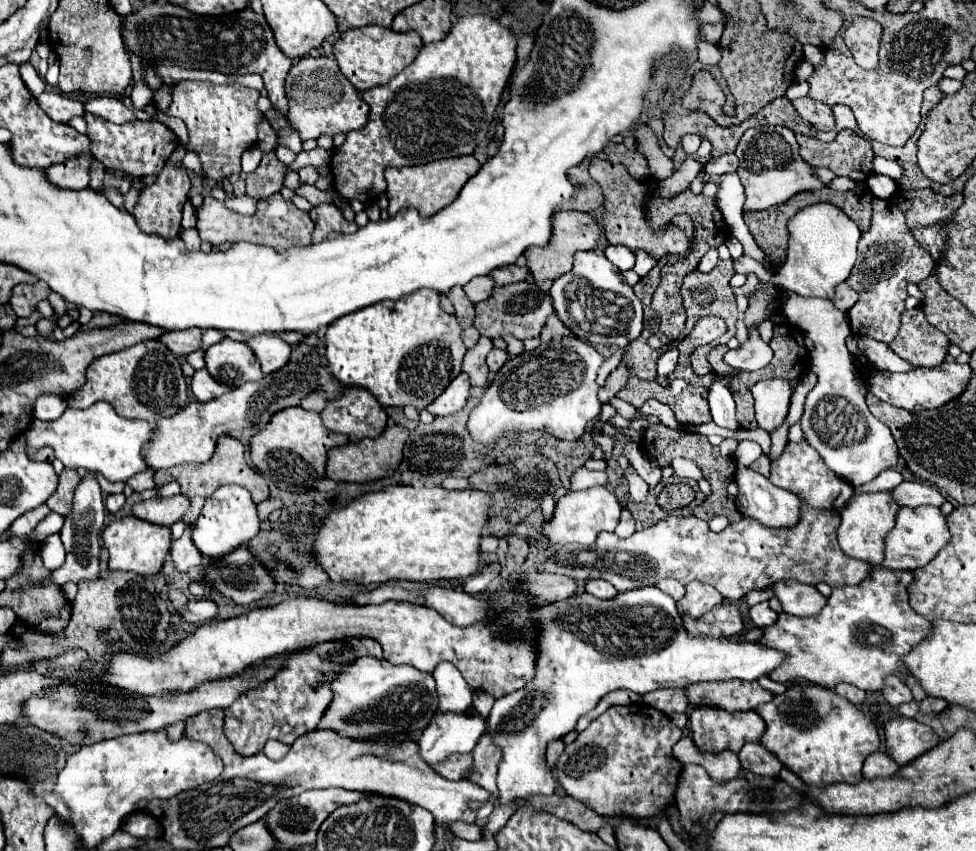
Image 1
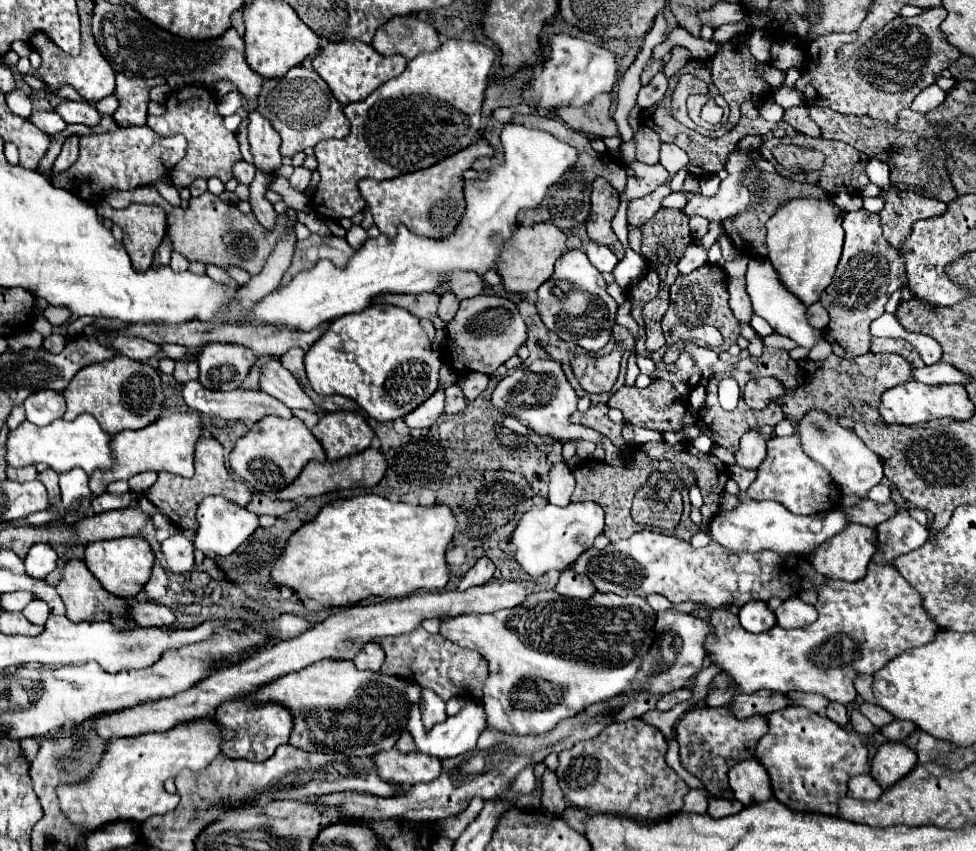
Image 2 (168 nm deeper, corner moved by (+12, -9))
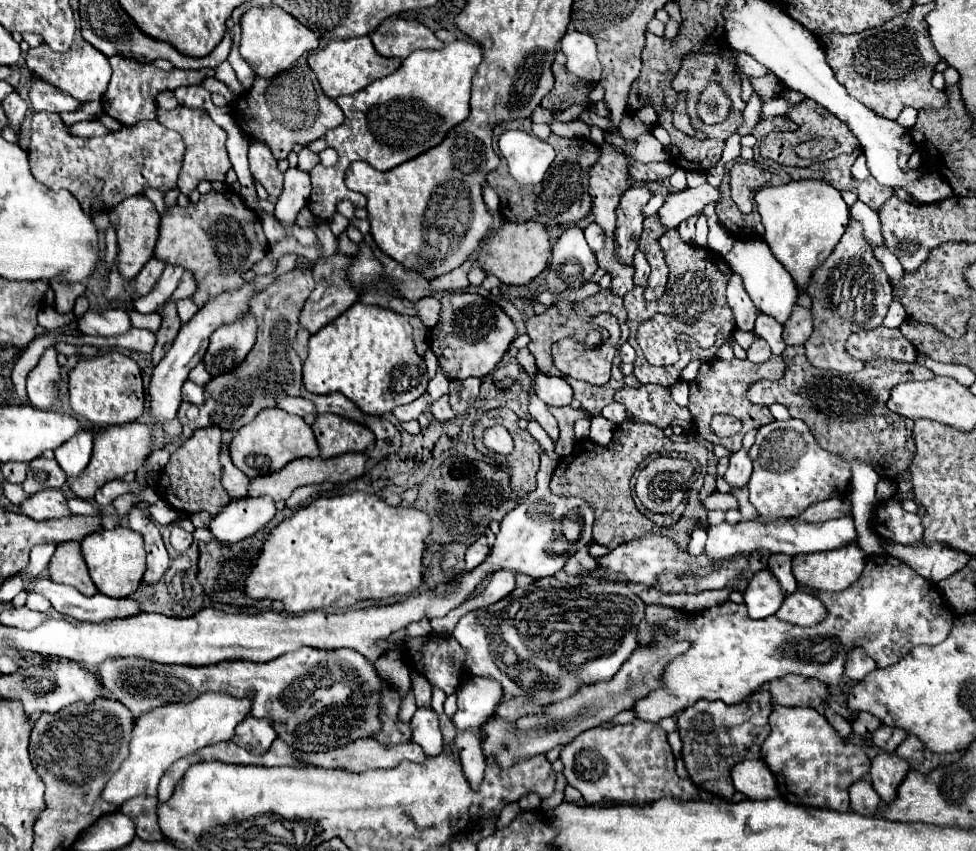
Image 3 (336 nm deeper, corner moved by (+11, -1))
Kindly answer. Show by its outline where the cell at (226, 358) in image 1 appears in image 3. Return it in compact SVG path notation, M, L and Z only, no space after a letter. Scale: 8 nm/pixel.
M248 312L234 324L220 326L210 336L210 346L204 356L204 366L210 376L228 374L240 366L256 342L256 322Z

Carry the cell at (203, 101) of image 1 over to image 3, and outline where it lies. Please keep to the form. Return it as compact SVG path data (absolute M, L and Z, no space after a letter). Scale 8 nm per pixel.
M174 108L174 110L158 110L156 120L164 124L166 128L172 128L180 132L184 144L186 144L186 154L182 162L182 170L178 176L178 188L182 194L190 194L200 180L220 180L224 182L226 172L232 168L228 152L226 152L226 132L208 116L206 110L192 110L192 108Z

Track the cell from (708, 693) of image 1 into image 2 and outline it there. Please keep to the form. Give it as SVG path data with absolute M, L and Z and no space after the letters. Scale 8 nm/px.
M759 690L753 694L737 694L733 702L729 704L731 712L741 720L755 714L767 716L771 712L783 710L785 706L791 706L789 696L781 692L771 692L771 690Z

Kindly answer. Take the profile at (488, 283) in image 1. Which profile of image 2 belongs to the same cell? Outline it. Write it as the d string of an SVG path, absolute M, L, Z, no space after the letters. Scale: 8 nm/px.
M443 294L441 300L439 300L437 316L439 316L443 322L449 322L449 320L453 320L453 316L455 316L455 312L457 312L457 306L459 306L459 300L457 300L453 294Z

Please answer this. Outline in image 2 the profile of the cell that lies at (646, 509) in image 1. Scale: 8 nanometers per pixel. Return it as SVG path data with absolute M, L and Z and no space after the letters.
M635 446L635 448L629 452L629 456L623 460L623 464L617 466L617 468L615 468L615 466L609 466L609 464L605 464L605 462L597 462L597 460L593 460L593 458L587 458L587 460L579 462L579 464L573 468L573 476L575 476L577 486L575 486L575 492L573 492L573 496L571 496L571 502L583 502L583 500L593 500L593 502L597 502L597 504L605 510L605 530L603 530L603 534L611 540L611 544L615 544L615 542L619 542L619 540L623 540L623 538L629 538L629 536L633 536L635 532L641 530L641 526L633 522L629 510L631 510L631 500L633 500L635 492L645 484L645 480L649 478L649 474L651 474L653 470L661 470L661 472L671 472L671 470L675 470L675 472L679 472L679 476L684 483L683 492L681 492L681 494L683 494L683 504L685 504L685 508L683 508L681 522L679 522L679 526L677 526L677 538L681 538L681 540L691 540L691 536L701 530L701 528L699 528L695 522L691 522L691 518L689 518L689 512L691 512L689 489L693 483L697 483L694 473L691 472L685 464L673 464L673 462L669 462L669 460L653 460L653 458L649 458L649 456L643 452L643 446Z

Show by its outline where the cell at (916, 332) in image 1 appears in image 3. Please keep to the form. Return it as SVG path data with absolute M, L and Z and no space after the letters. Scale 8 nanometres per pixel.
M878 326L874 330L860 330L852 334L846 342L846 350L850 356L858 360L872 360L876 356L898 360L898 362L916 362L918 352L912 342L902 336L898 328L890 330L886 326Z

